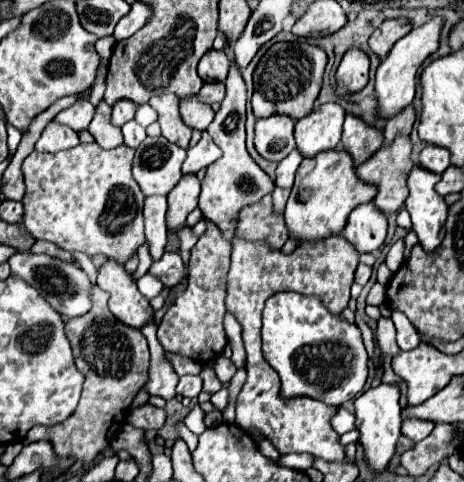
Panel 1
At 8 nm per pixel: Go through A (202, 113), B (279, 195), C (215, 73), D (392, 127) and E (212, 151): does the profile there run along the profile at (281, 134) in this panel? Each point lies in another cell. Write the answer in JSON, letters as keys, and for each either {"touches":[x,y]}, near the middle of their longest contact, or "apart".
{"A":"apart","B":"apart","C":"apart","D":"apart","E":"apart"}

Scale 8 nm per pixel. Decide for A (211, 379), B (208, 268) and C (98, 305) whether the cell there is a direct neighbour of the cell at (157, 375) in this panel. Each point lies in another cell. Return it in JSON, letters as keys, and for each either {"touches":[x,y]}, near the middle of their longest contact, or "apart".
{"A":"apart","B":{"touches":[159,340]},"C":{"touches":[149,358]}}

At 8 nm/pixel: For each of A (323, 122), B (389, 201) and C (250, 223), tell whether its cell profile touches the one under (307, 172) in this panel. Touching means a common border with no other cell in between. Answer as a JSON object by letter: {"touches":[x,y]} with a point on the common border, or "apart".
{"A":{"touches":[320,151]},"B":{"touches":[367,182]},"C":{"touches":[286,225]}}

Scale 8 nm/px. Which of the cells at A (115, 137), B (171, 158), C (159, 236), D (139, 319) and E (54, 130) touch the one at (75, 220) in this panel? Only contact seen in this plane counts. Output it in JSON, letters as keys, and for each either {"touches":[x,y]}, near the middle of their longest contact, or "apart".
{"A":{"touches":[106,149]},"B":{"touches":[133,176]},"C":{"touches":[143,220]},"D":{"touches":[116,261]},"E":{"touches":[56,151]}}

